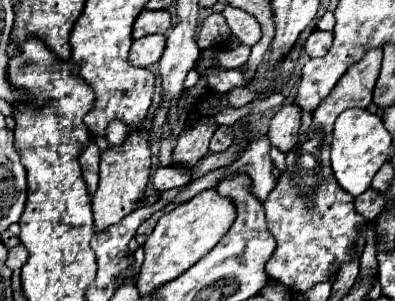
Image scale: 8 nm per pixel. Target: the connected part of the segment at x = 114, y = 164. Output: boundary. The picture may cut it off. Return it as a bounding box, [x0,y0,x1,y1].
[92,128,152,230]

